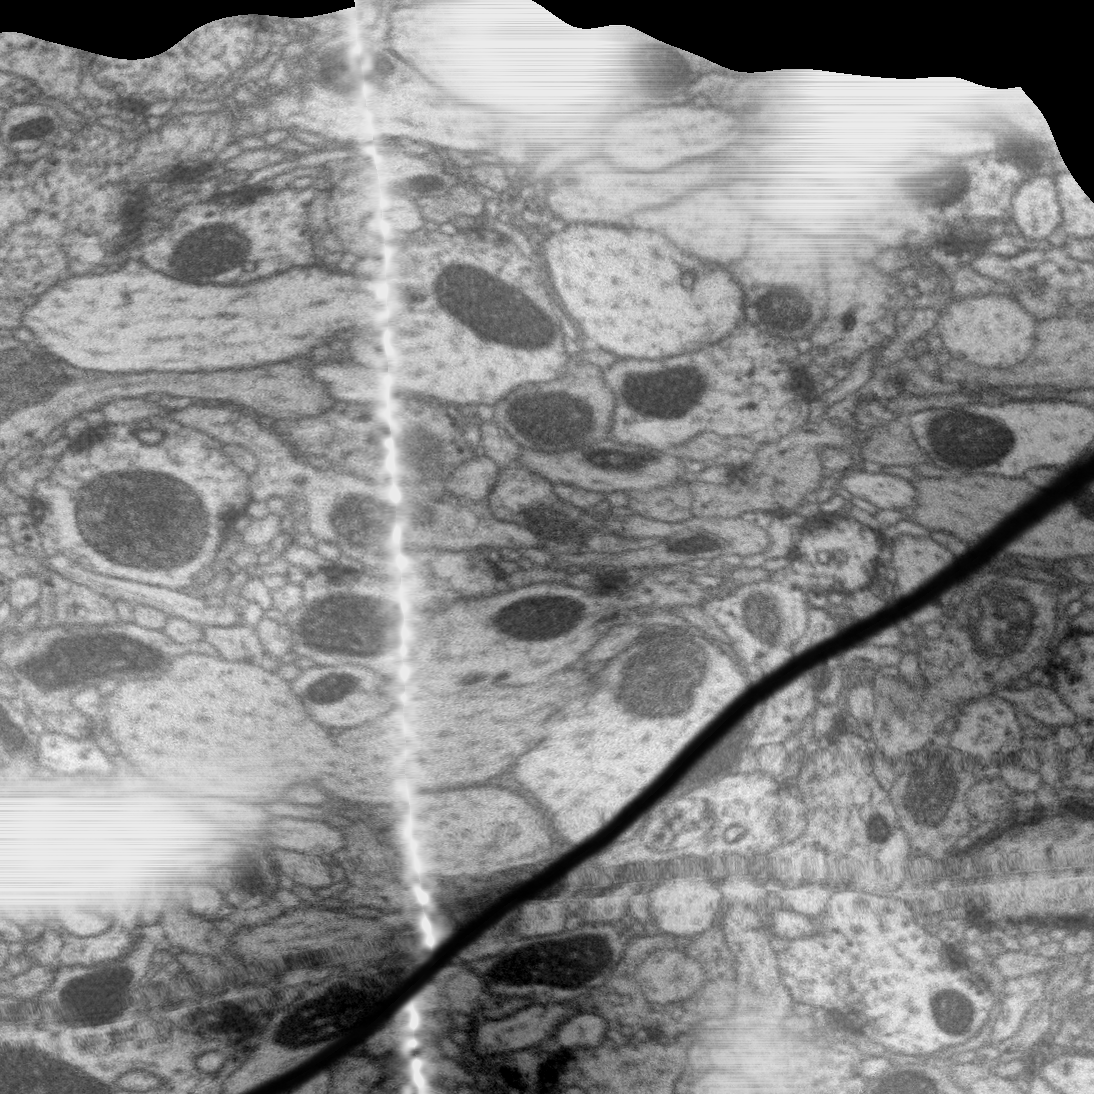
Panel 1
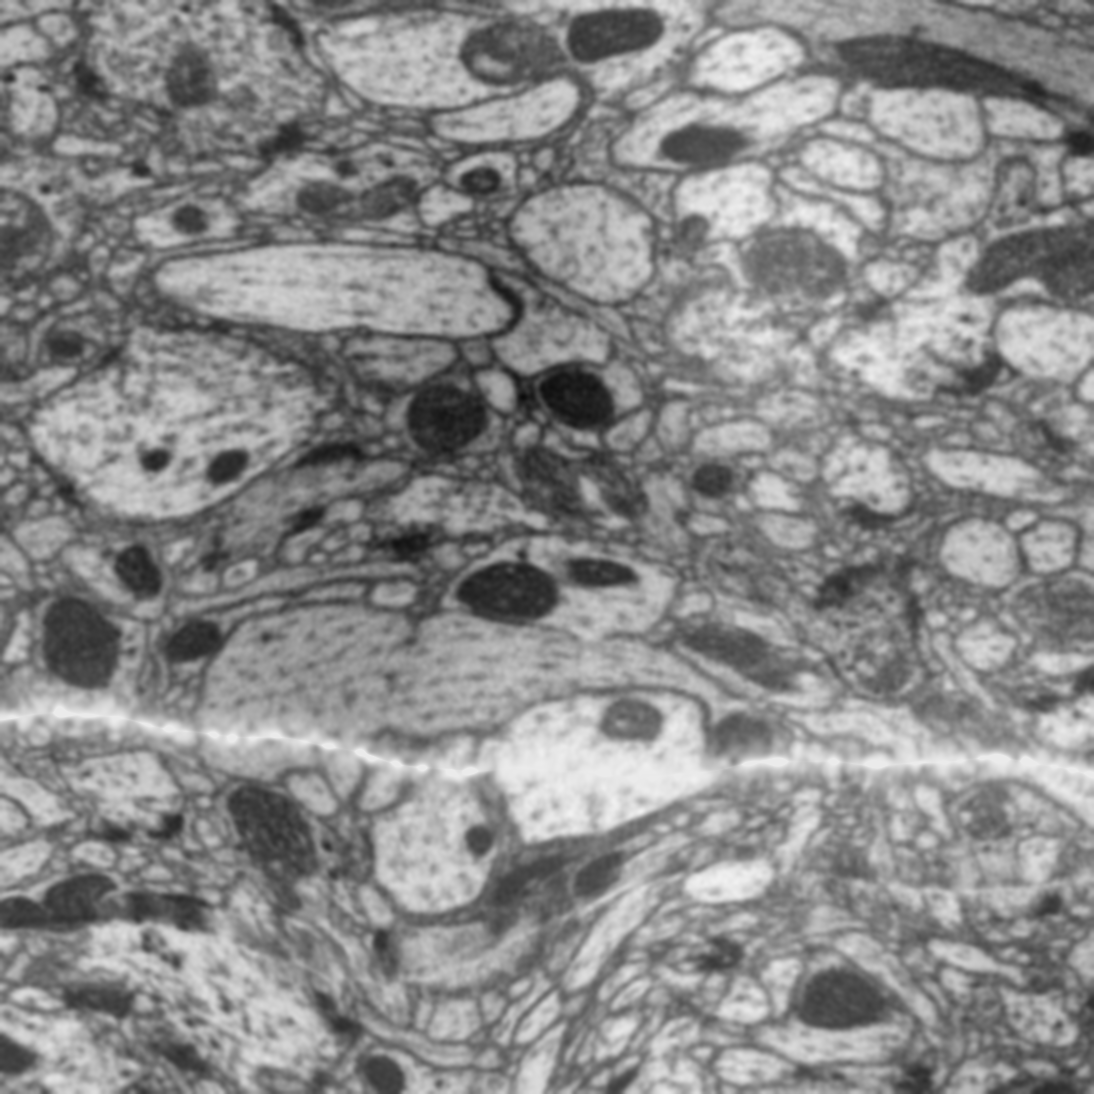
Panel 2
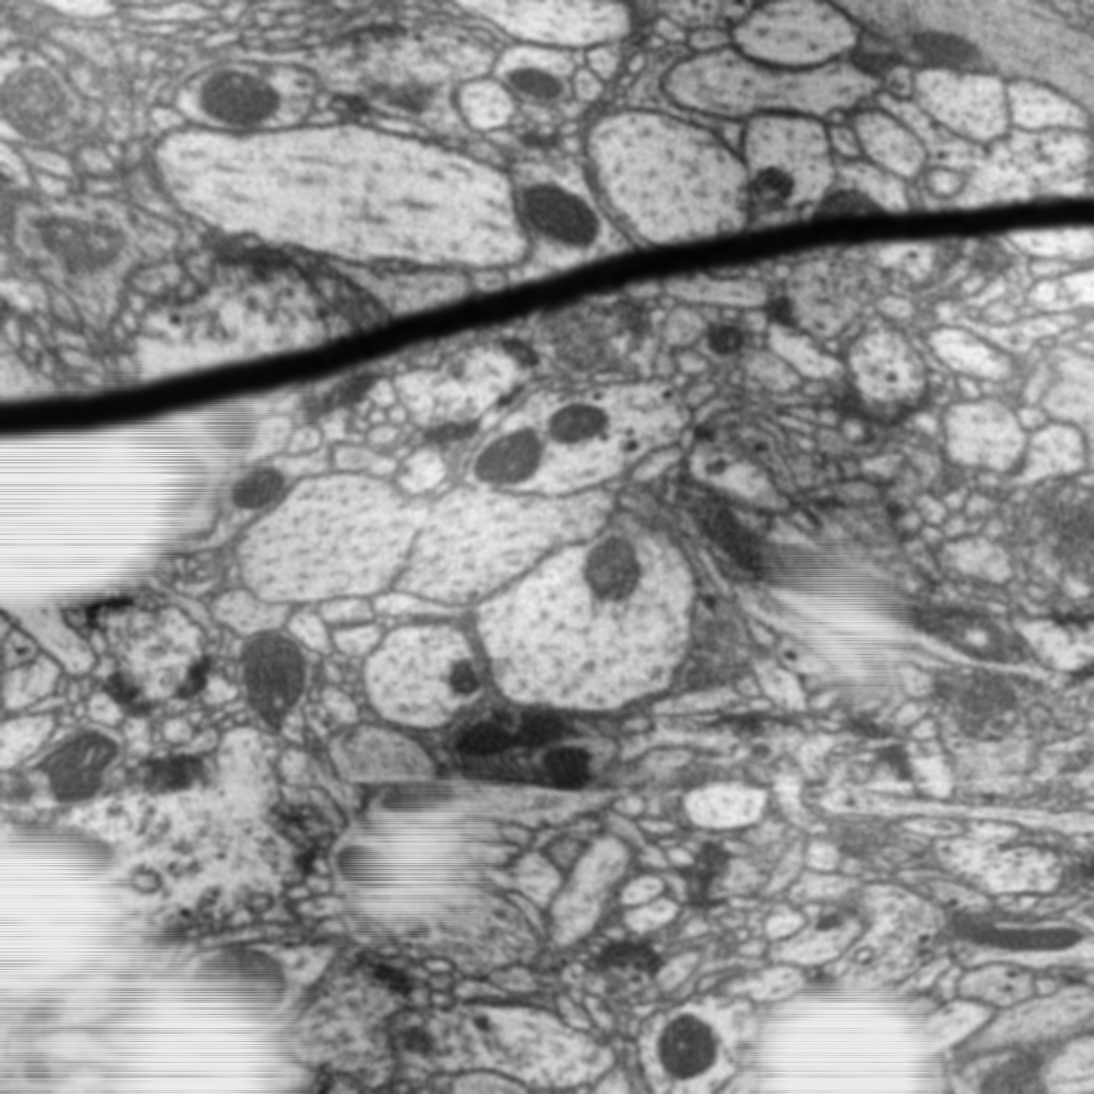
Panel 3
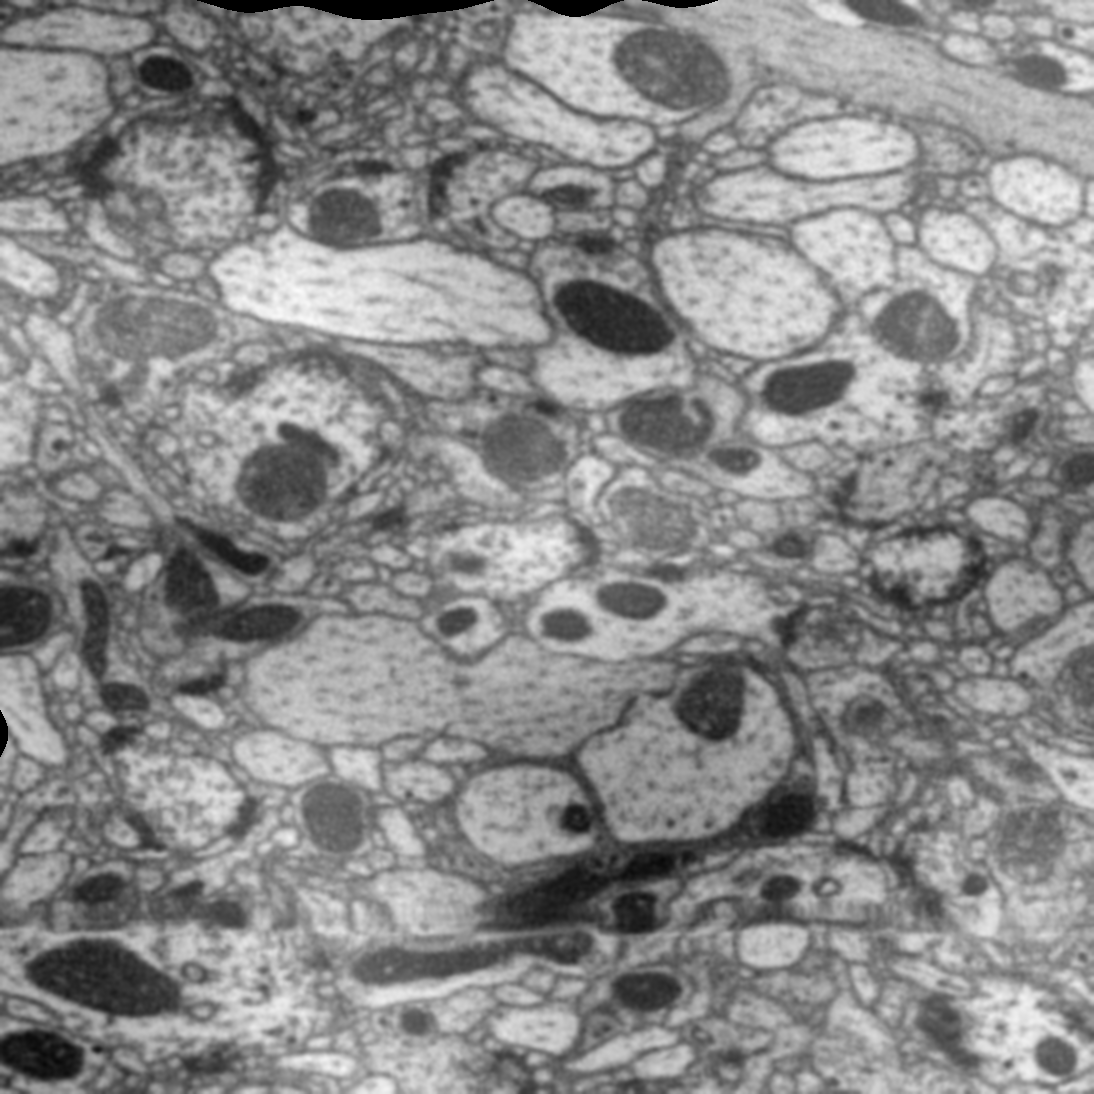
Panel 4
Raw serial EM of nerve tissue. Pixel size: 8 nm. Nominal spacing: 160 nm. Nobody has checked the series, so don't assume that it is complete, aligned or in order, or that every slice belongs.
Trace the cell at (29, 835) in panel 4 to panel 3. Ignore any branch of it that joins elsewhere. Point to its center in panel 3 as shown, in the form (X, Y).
(21, 687)

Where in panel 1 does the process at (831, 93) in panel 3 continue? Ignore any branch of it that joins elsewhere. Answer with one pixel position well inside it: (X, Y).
(594, 192)

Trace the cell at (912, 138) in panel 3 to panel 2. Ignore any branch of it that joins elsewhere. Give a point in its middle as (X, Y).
(851, 167)

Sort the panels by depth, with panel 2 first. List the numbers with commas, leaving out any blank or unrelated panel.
2, 3, 4, 1

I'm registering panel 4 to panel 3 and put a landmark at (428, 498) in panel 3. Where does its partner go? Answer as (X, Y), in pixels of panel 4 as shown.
(498, 647)

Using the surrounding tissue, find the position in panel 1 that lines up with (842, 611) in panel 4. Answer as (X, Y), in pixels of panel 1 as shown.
(778, 589)

